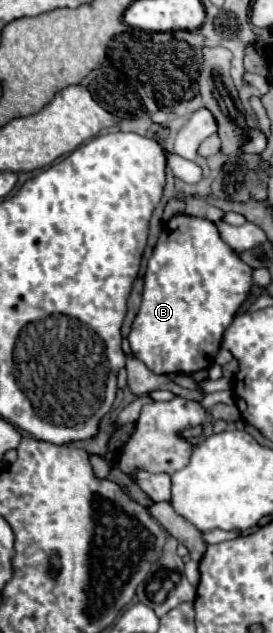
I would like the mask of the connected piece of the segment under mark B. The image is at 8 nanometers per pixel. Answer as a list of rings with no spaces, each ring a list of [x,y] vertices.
[[[177,214],[173,216],[153,248],[145,272],[143,302],[139,314],[133,320],[129,332],[129,344],[135,358],[139,358],[153,374],[193,374],[207,370],[221,346],[225,330],[231,326],[237,310],[247,300],[249,288],[253,284],[253,268],[247,266],[219,236],[217,226],[211,220]]]

